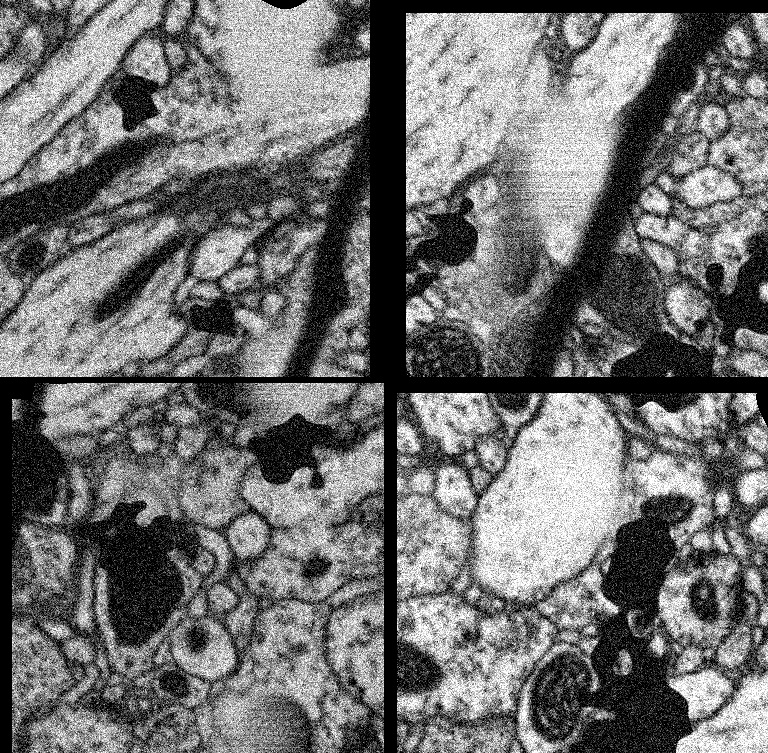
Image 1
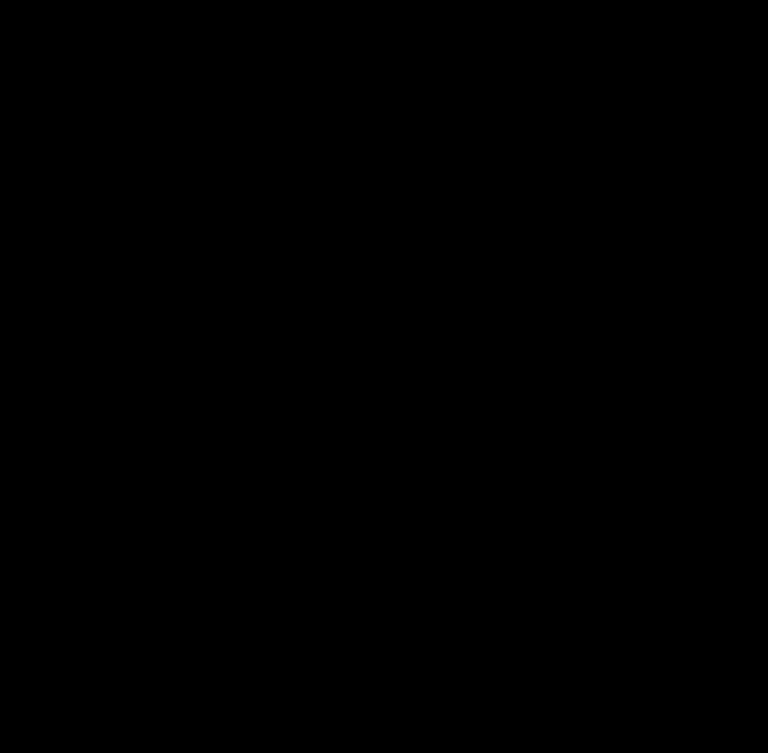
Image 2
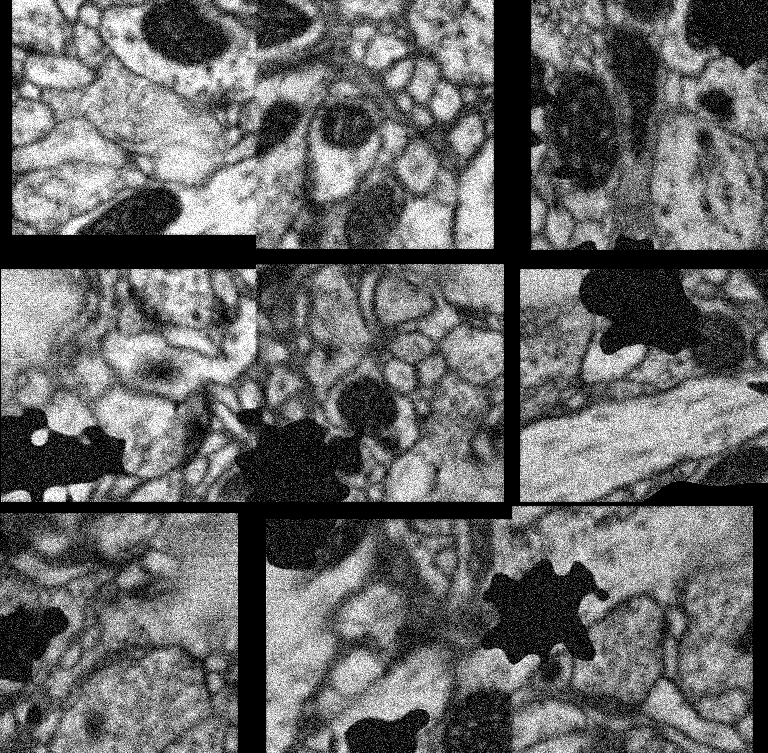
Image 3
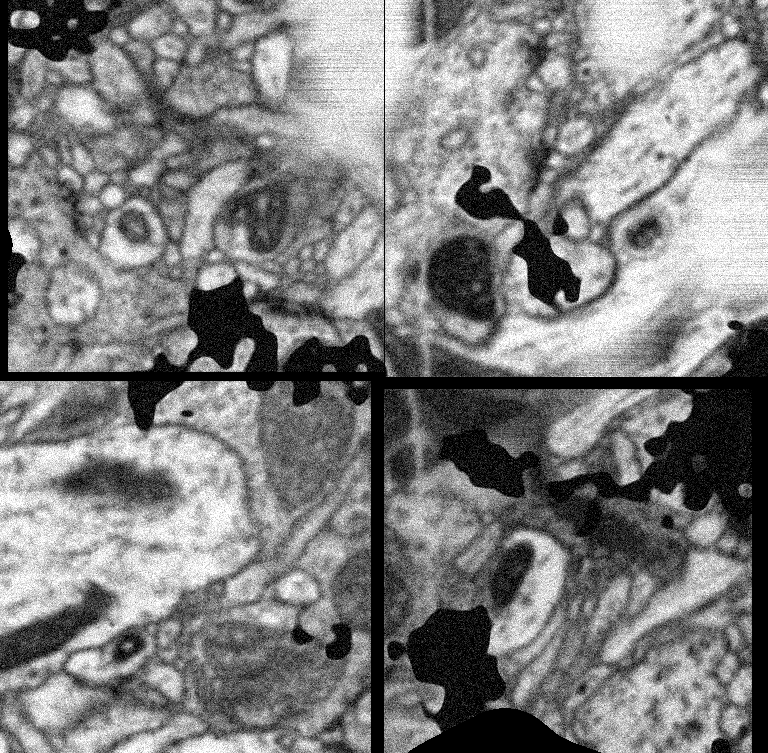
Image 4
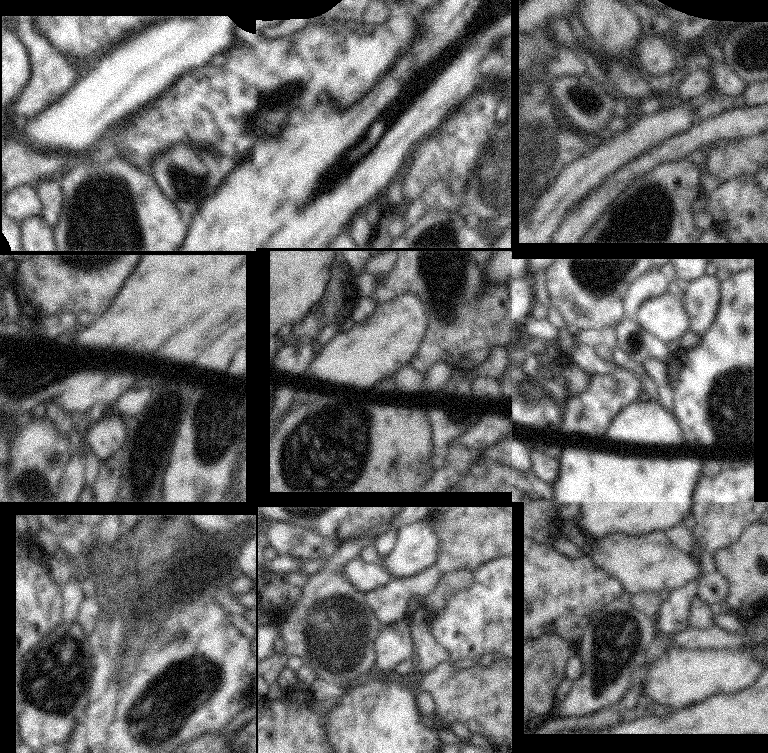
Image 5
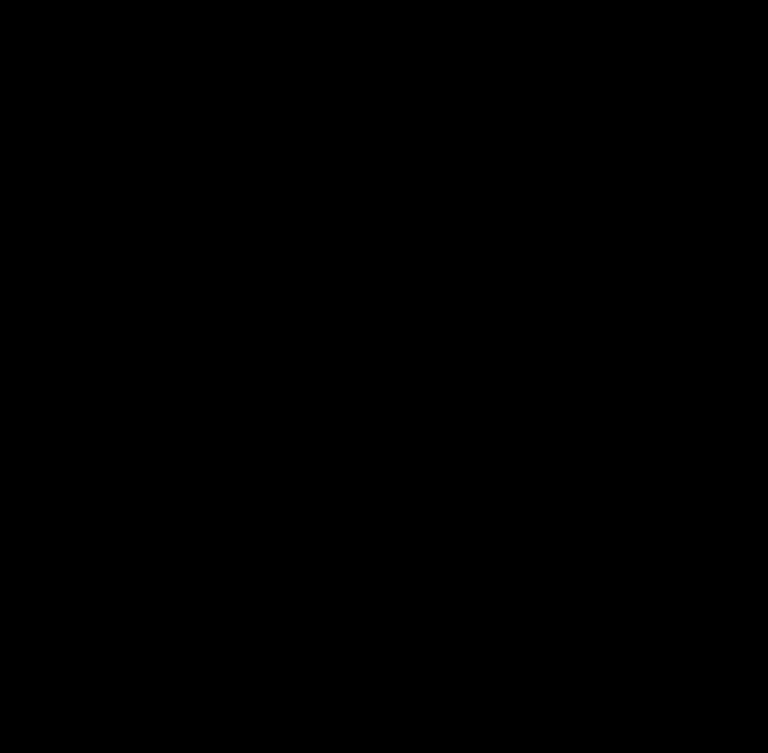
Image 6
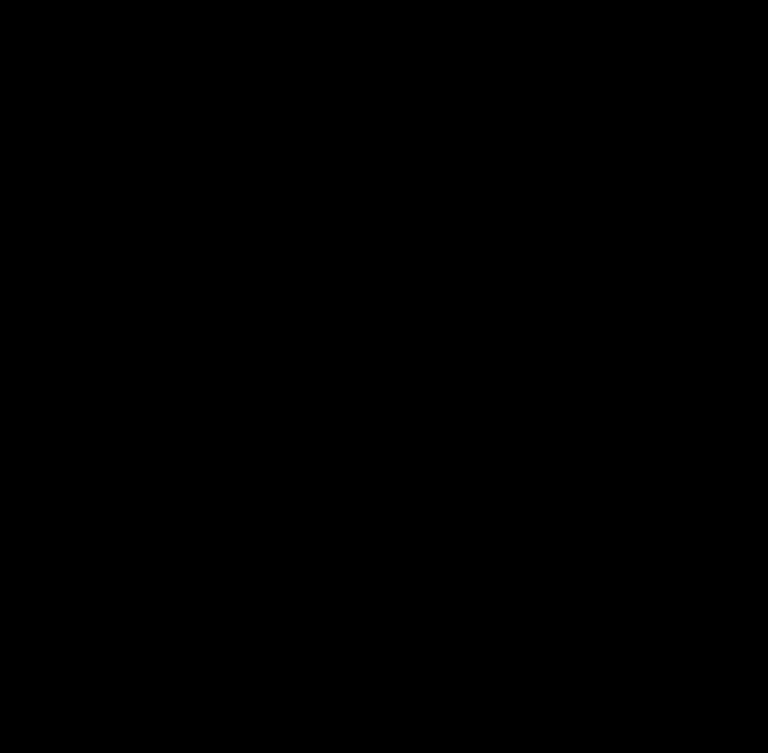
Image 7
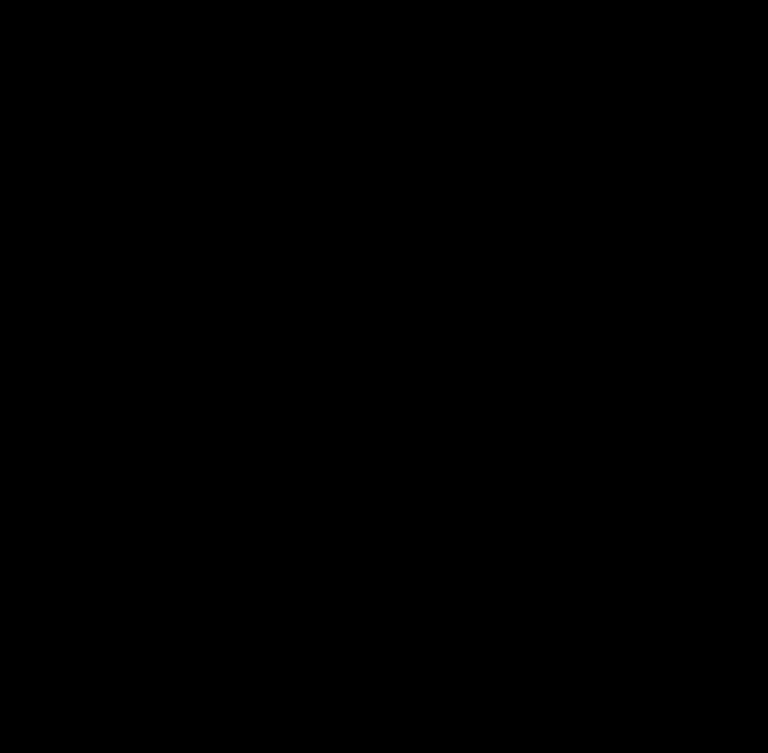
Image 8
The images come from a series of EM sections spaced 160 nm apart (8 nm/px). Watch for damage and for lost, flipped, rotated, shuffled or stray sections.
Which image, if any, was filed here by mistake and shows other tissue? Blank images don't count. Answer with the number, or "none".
4

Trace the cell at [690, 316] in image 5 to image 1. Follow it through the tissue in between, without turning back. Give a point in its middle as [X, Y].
[240, 620]

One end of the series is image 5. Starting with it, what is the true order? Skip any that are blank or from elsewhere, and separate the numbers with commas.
5, 1, 3

